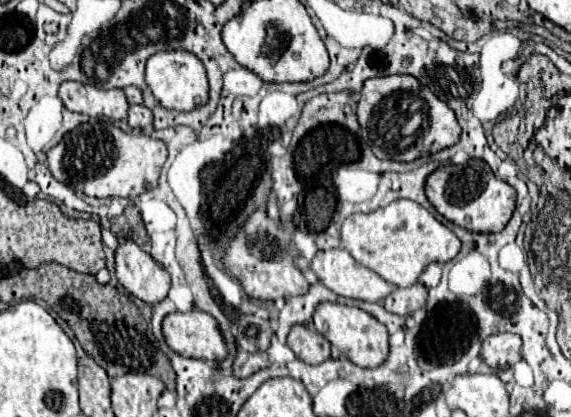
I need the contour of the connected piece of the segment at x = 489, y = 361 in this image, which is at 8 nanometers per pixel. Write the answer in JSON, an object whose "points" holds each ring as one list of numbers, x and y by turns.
{"points":[[495,334,483,342,481,358,493,370,505,370,521,358,521,338,517,334]]}

